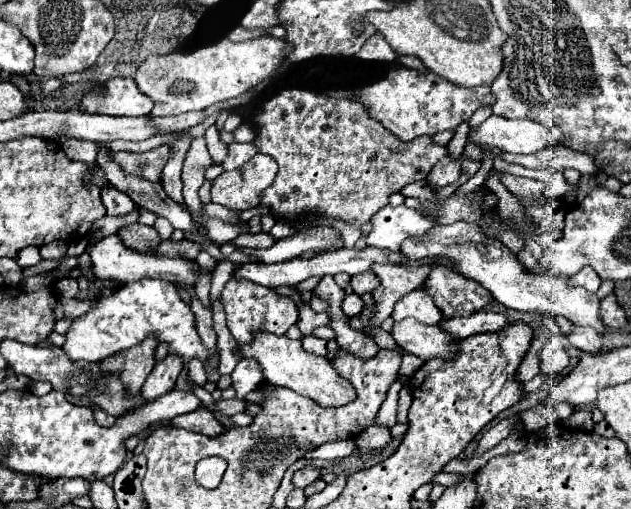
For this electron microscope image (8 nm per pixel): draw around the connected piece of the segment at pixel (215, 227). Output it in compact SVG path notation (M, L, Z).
M207 222L207 228L209 228L209 238L215 242L215 244L223 244L231 238L235 238L237 234L241 232L247 232L247 224L243 228L235 228L235 226L227 226L225 222Z

